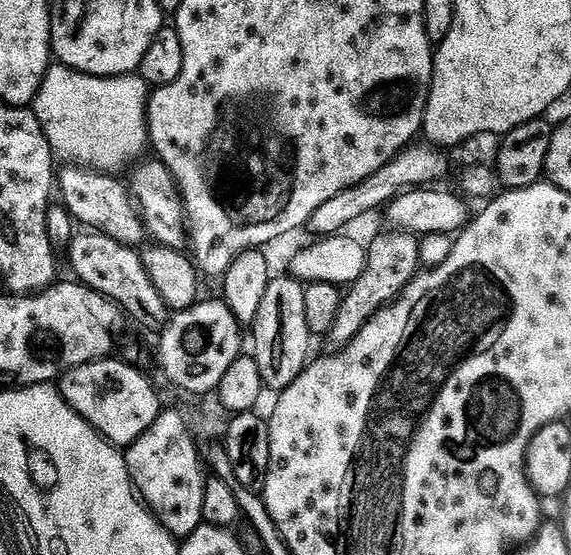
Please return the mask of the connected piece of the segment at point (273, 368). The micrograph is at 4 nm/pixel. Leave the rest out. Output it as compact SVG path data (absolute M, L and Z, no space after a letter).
M274 276L271 277L264 292L264 300L260 300L260 312L256 312L252 323L254 329L252 357L260 368L262 384L267 391L281 392L289 388L311 361L312 335L308 328L308 320L304 317L305 291L306 286L297 278Z

